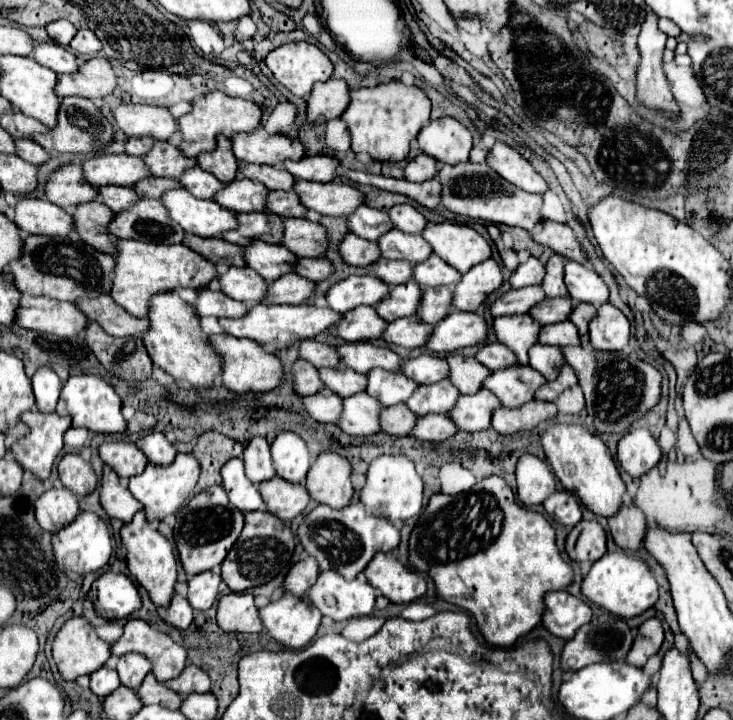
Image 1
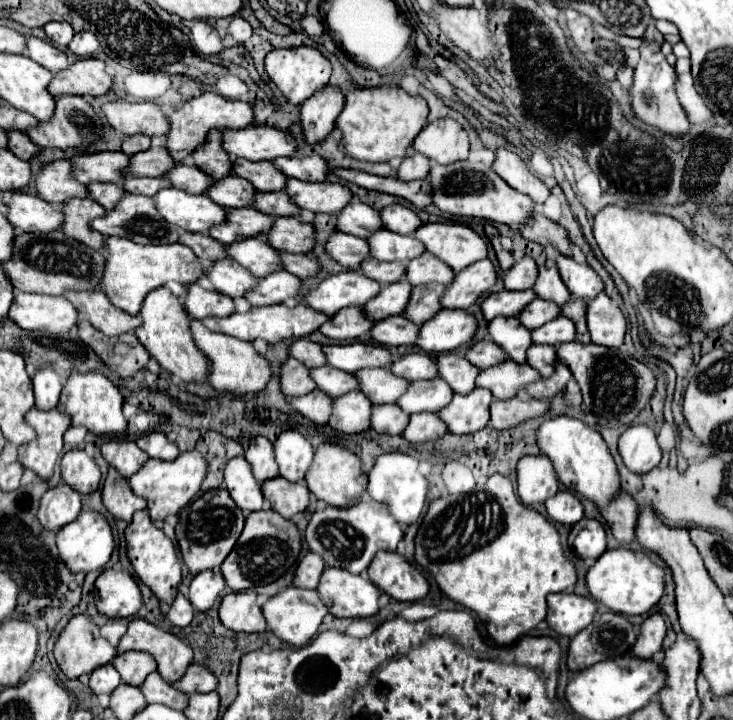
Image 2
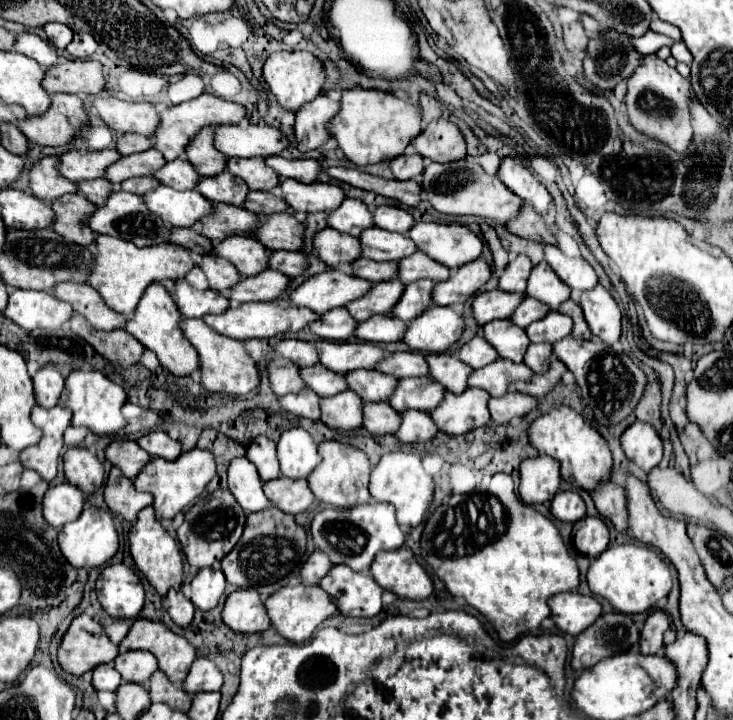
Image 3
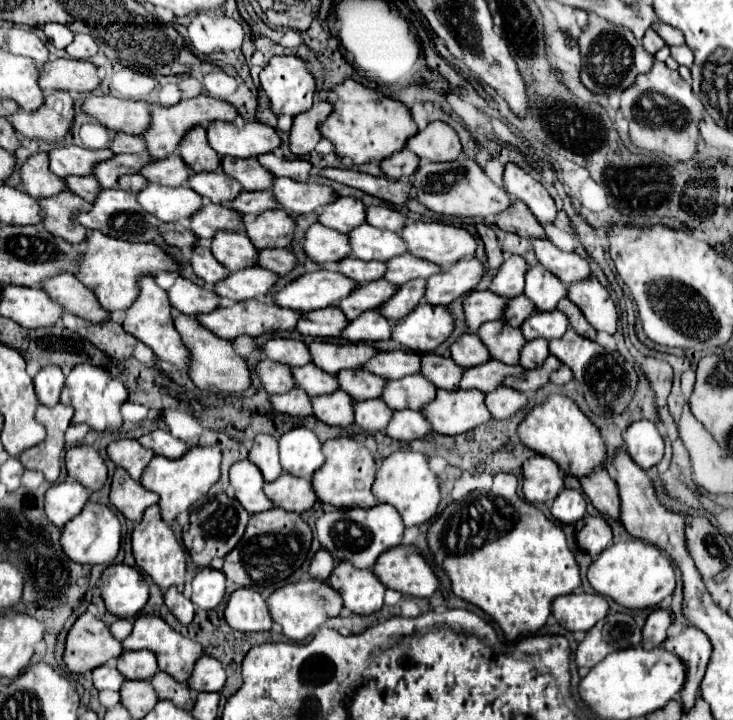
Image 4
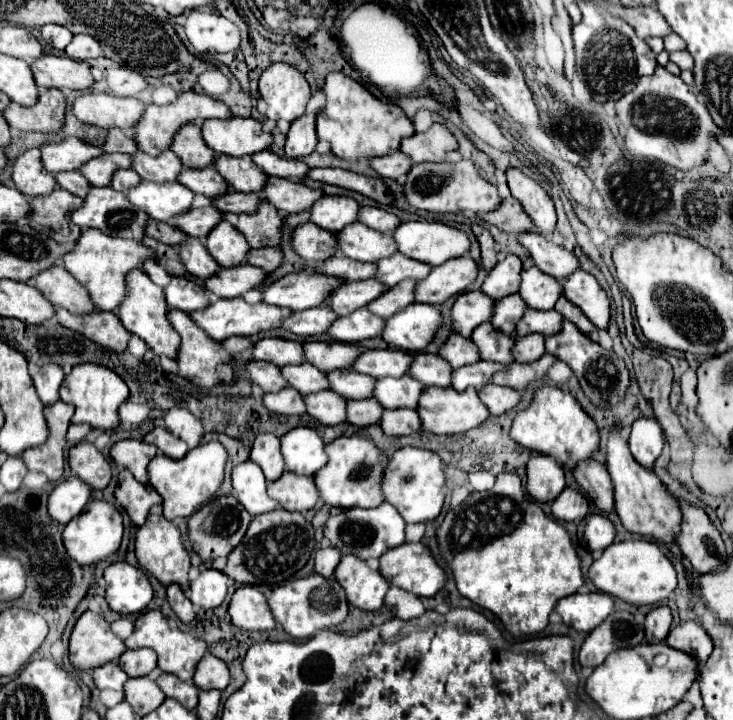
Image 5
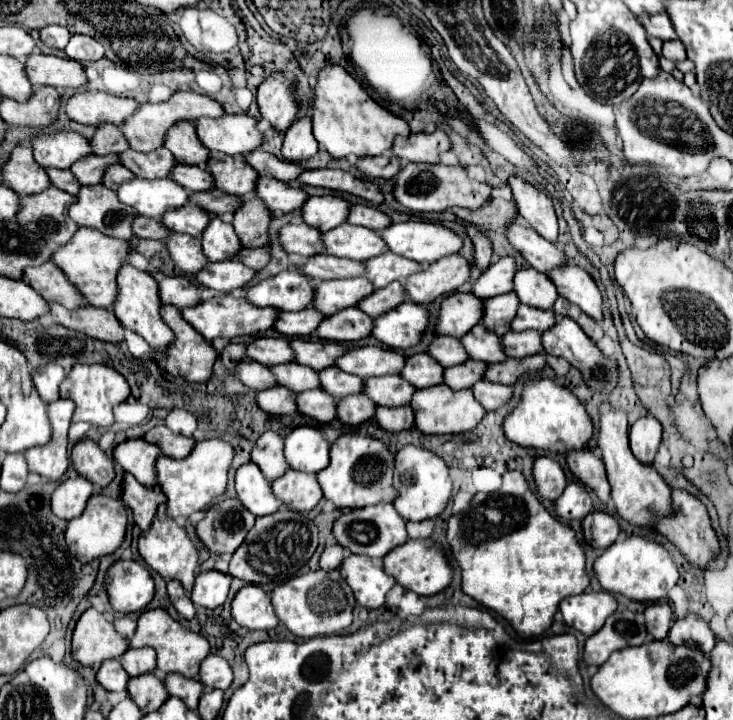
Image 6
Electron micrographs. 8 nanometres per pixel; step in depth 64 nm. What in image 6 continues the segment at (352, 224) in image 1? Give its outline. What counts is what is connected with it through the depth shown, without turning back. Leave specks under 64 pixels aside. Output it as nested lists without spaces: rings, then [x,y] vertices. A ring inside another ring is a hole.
[[[312,196],[302,208],[304,222],[322,232],[328,232],[346,222],[350,206],[352,204],[348,200],[338,196]]]

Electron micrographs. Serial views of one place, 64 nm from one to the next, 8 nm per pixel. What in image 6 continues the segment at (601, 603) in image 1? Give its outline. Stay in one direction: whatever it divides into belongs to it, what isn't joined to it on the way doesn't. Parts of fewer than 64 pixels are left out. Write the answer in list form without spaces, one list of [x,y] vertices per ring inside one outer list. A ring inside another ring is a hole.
[[[630,536],[608,546],[608,550],[604,550],[600,558],[596,558],[594,574],[604,592],[620,594],[636,602],[664,600],[670,588],[674,588],[678,582],[678,568],[668,550],[646,536]]]

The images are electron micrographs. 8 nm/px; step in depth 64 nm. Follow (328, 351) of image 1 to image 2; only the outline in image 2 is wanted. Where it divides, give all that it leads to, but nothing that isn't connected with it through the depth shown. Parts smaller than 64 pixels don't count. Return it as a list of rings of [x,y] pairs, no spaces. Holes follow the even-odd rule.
[[[296,340],[292,344],[292,356],[300,362],[304,362],[308,368],[316,368],[316,366],[324,366],[328,364],[326,360],[326,354],[322,352],[322,346],[320,344],[314,344],[310,340]]]

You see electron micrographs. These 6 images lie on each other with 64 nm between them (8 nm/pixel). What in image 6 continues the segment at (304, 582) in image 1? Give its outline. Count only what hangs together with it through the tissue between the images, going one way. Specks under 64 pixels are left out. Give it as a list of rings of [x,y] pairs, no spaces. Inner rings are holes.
[[[332,544],[332,546],[326,546],[322,556],[320,556],[320,568],[324,572],[330,572],[334,568],[338,568],[344,560],[344,550],[338,546],[338,544]]]

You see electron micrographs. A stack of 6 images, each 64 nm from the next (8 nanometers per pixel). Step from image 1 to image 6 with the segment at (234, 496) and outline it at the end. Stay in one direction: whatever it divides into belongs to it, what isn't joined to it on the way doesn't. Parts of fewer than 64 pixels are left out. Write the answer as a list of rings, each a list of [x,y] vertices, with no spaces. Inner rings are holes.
[[[254,462],[242,464],[236,470],[236,492],[238,492],[238,500],[254,516],[266,516],[282,506],[280,500],[272,496],[270,482],[264,478],[264,474]]]

